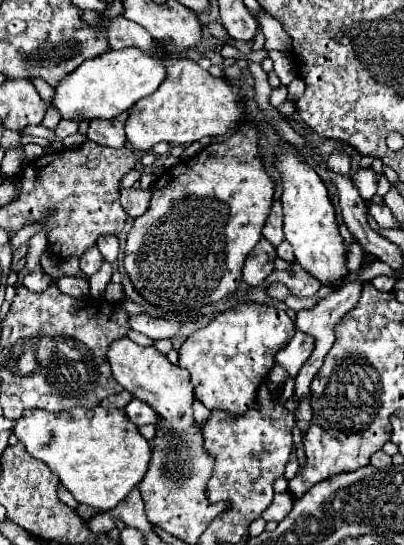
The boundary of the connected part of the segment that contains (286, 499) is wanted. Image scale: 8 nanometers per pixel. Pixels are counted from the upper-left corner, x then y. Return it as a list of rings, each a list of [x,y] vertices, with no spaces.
[[[284,492],[284,494],[274,494],[272,504],[262,512],[262,516],[264,516],[264,518],[266,518],[266,516],[272,516],[272,520],[282,522],[282,520],[290,514],[292,504],[294,504],[294,498],[292,498],[288,492]]]

